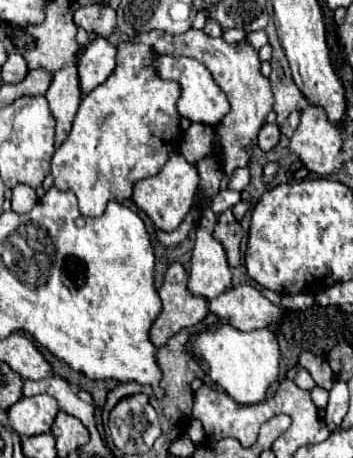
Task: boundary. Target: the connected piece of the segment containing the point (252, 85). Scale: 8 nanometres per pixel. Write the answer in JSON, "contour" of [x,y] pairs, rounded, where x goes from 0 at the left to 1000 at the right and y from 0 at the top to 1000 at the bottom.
{"contour":[[[538,61],[521,74],[487,79],[459,66],[431,66],[397,79],[374,83],[380,92],[419,96],[448,109],[448,118],[504,118],[504,122],[538,122],[567,131],[595,157],[606,179],[629,192],[629,201],[646,210],[652,245],[612,271],[612,293],[623,301],[623,332],[629,332],[629,371],[640,384],[657,384],[669,367],[703,367],[708,362],[708,332],[703,319],[725,314],[725,297],[754,266],[748,253],[771,245],[771,183],[765,175],[737,157],[737,127],[731,109],[714,105],[703,87],[646,96],[629,79],[601,83],[578,74],[572,66]]]}

